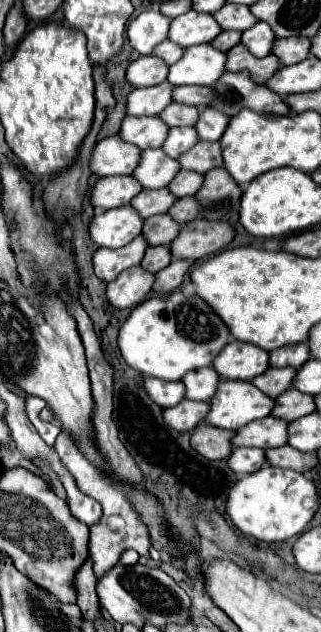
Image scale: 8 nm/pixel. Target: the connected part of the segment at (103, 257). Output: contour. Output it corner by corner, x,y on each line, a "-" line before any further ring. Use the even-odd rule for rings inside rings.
140,237
132,239
128,245
118,247
118,249
98,249
92,255
94,263
94,273
102,281
114,281
118,273
122,273
128,267
140,265
144,253
146,253
148,243

